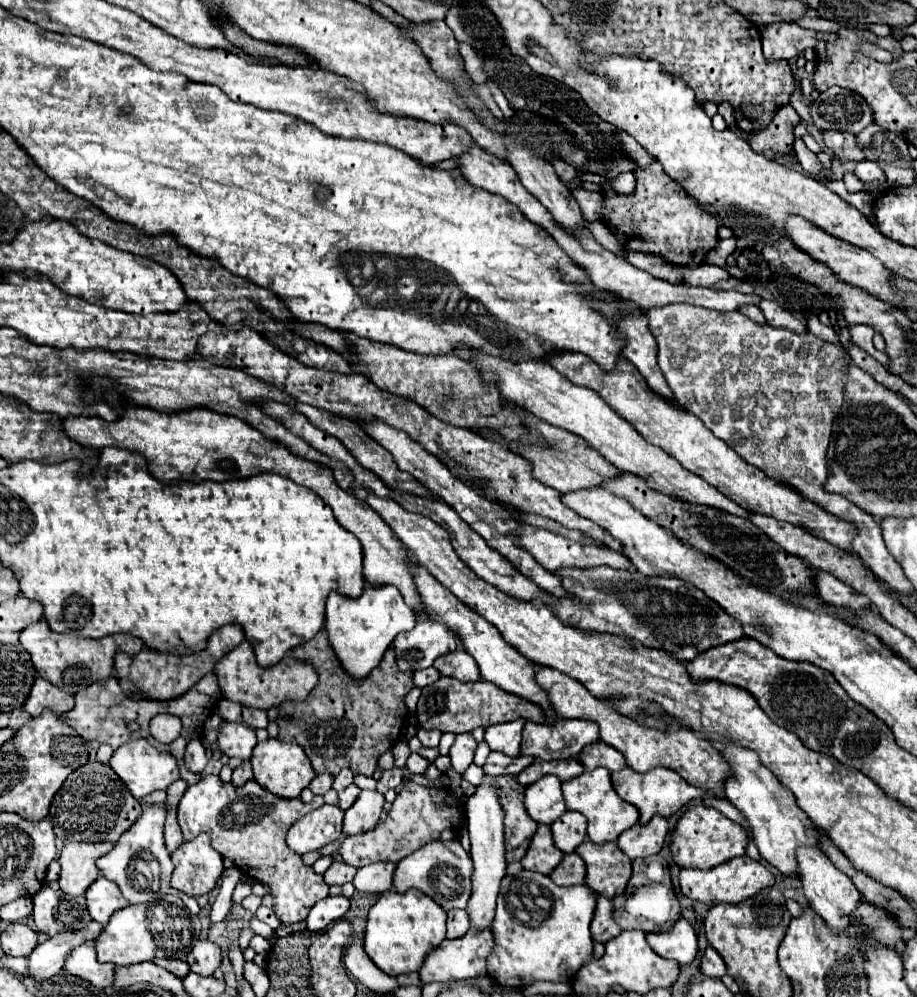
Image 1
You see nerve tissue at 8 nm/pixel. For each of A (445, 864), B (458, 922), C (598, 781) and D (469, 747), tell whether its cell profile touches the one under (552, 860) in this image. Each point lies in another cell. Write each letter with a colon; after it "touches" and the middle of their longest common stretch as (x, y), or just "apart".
A: apart
B: apart
C: apart
D: apart

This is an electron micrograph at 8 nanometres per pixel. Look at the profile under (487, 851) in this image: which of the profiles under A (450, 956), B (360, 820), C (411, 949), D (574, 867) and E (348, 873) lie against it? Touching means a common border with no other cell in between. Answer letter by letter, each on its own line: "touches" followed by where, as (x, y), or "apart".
A: touches (480, 930)
B: apart
C: apart
D: apart
E: apart

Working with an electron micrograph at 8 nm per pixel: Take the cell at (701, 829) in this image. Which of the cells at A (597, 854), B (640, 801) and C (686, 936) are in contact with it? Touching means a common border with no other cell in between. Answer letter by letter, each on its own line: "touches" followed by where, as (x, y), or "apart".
A: apart
B: touches (729, 819)
C: apart

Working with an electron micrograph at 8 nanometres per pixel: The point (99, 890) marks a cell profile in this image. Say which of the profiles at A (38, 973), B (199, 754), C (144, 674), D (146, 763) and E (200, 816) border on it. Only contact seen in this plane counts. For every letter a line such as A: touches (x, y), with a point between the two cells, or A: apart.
A: touches (97, 922)
B: apart
C: apart
D: apart
E: apart

